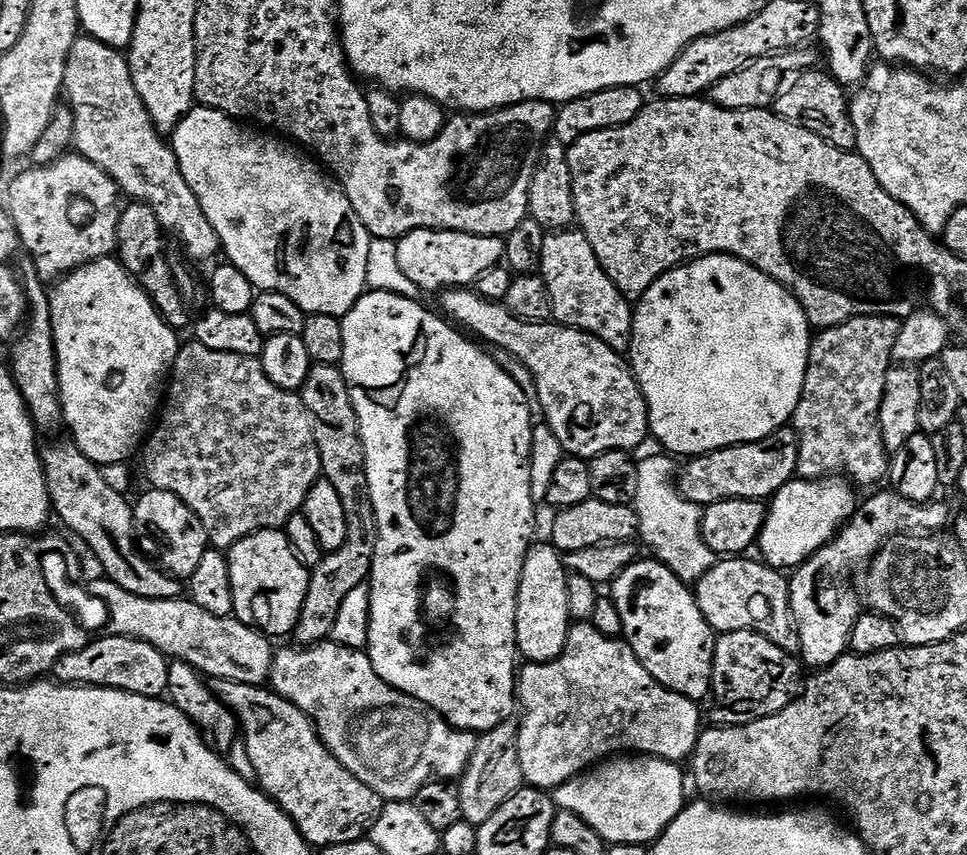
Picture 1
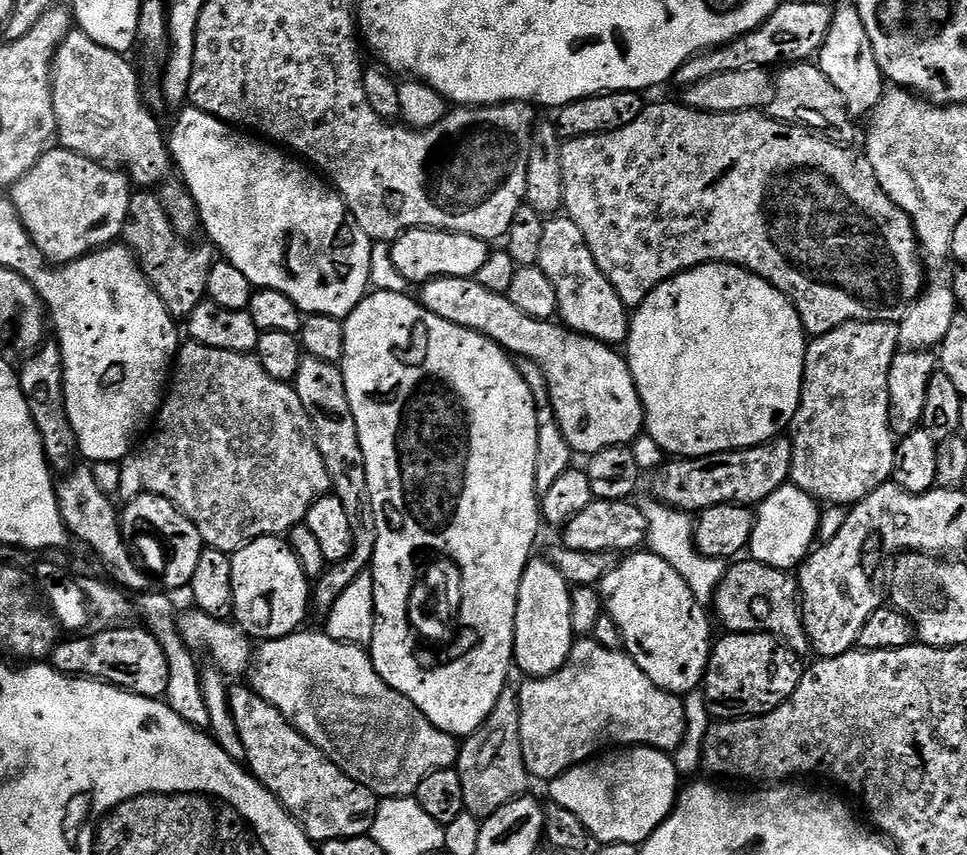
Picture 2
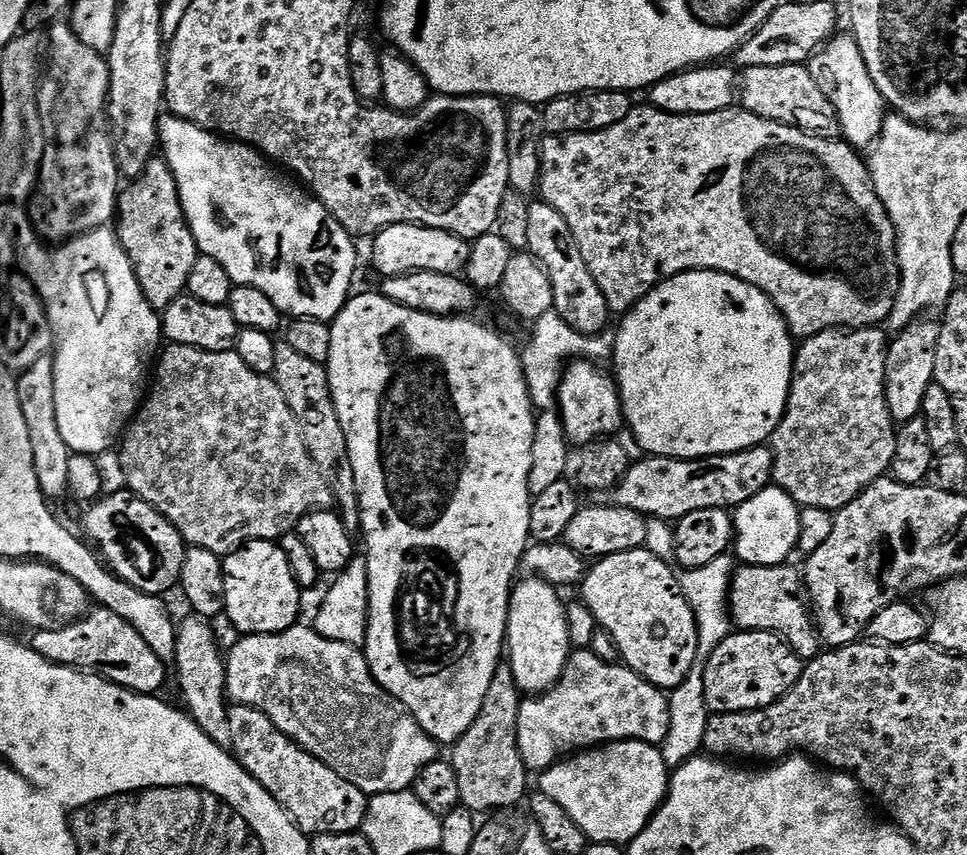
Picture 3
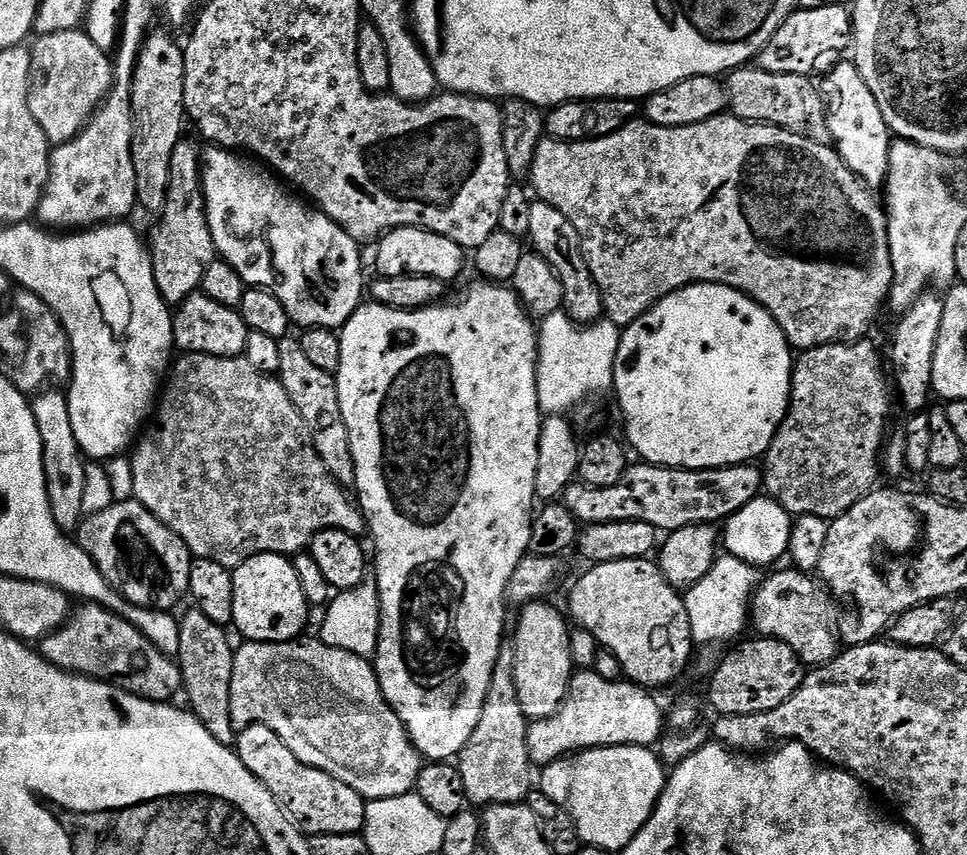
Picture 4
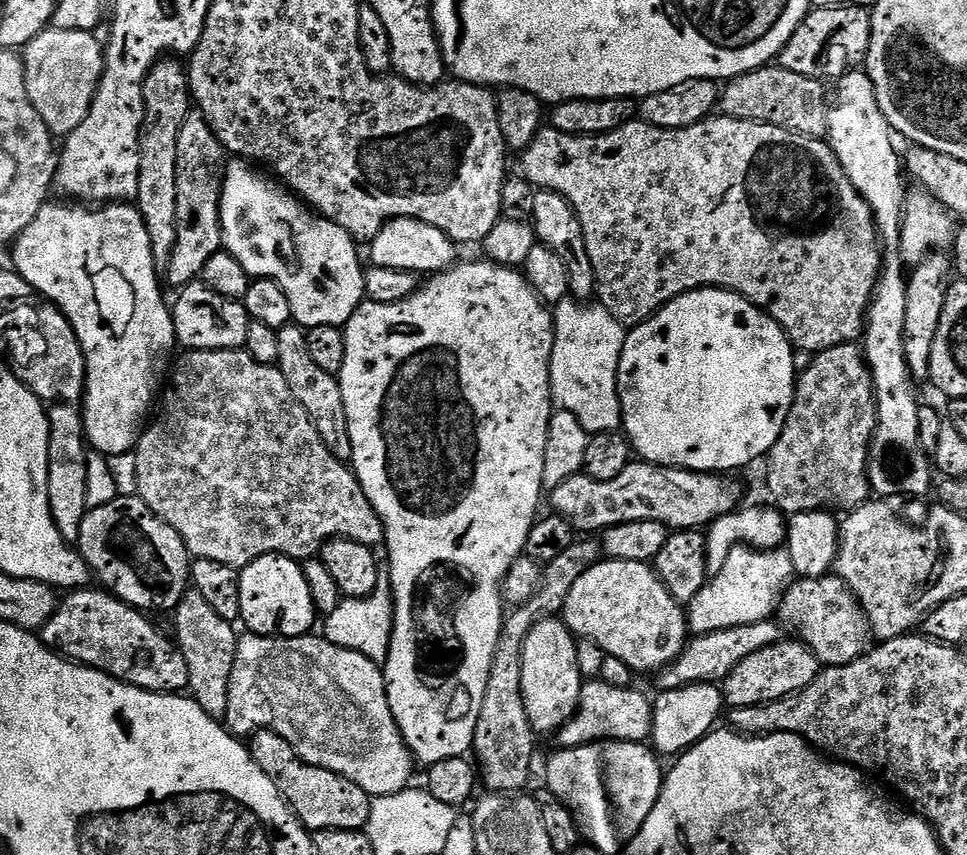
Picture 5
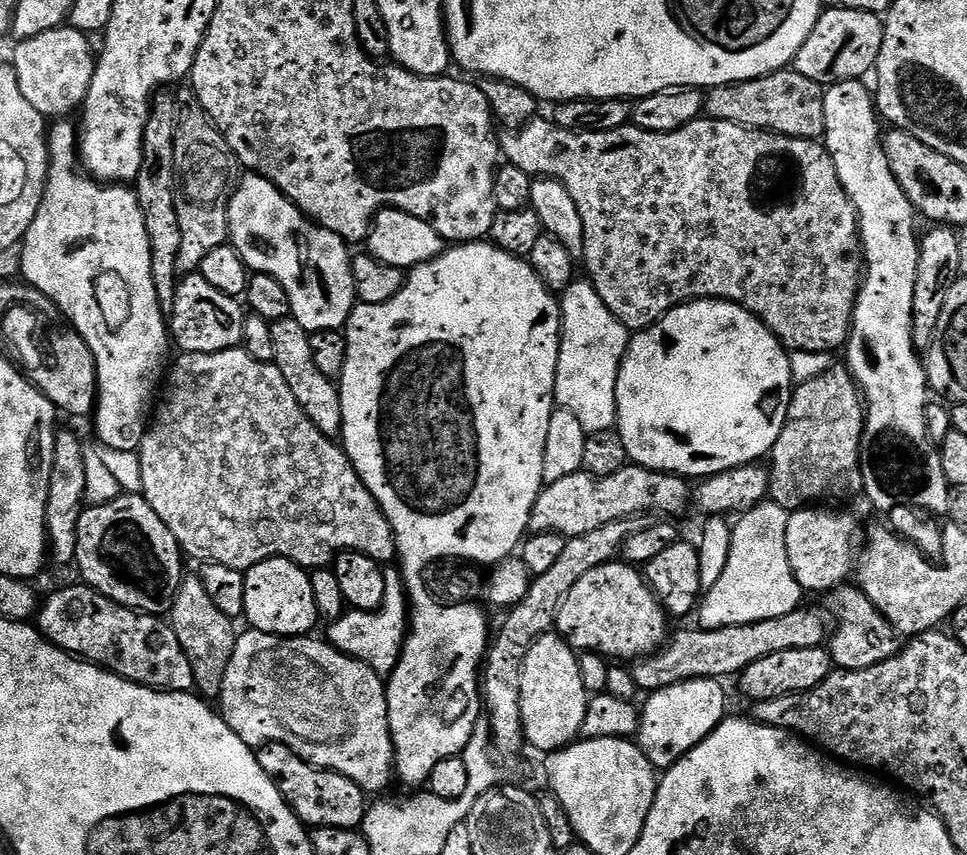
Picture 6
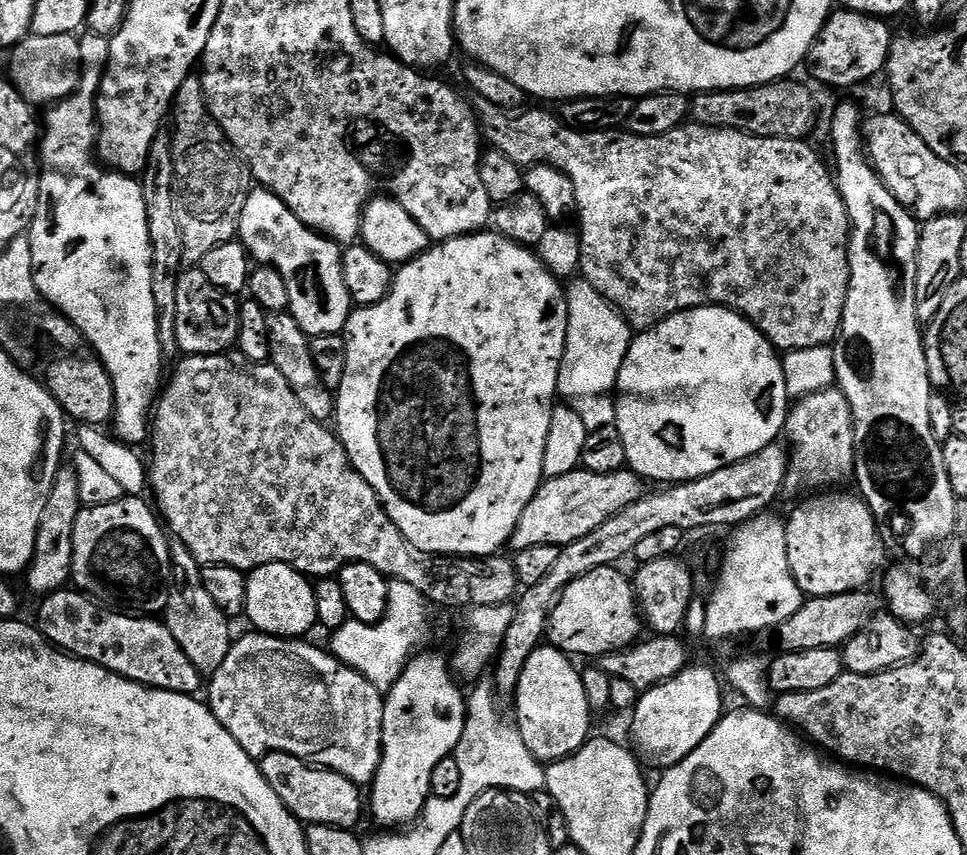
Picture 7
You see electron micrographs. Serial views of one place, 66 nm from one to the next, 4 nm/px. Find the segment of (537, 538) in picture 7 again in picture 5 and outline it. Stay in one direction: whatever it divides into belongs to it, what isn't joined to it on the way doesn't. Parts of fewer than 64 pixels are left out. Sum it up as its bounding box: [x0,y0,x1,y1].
[551,462,744,534]

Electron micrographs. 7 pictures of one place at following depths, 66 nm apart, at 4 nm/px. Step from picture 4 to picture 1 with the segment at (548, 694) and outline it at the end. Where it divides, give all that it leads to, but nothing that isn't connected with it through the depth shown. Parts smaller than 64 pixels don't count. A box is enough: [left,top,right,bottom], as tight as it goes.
[516,542,570,664]

